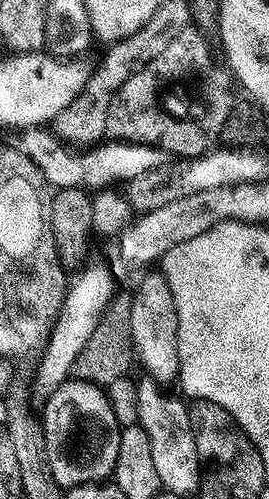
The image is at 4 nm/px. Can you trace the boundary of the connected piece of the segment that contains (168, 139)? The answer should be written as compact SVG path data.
M196 28L183 30L174 44L166 48L166 52L162 52L139 70L134 70L124 81L122 88L113 96L108 113L108 134L113 139L122 143L158 144L165 154L181 154L184 160L195 160L209 153L221 141L234 101L223 72L212 59L212 50L208 47L207 40L199 32L201 33Z

